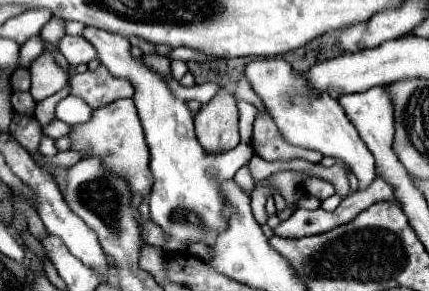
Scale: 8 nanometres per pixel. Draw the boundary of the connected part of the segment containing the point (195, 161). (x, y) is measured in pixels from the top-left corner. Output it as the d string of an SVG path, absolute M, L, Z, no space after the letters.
M85 27L83 39L95 45L99 63L103 63L111 75L125 77L135 87L133 101L145 129L147 145L151 151L149 167L155 177L155 185L149 197L149 215L151 221L161 225L169 235L163 251L179 251L179 247L185 247L187 241L209 241L211 231L215 235L225 231L227 221L221 217L223 195L219 193L219 183L233 179L237 169L249 163L253 157L251 145L239 143L229 153L219 153L217 157L207 155L195 137L193 113L187 109L187 103L173 97L159 73L149 69L141 59L131 57L131 45L125 37L101 31L97 27Z

